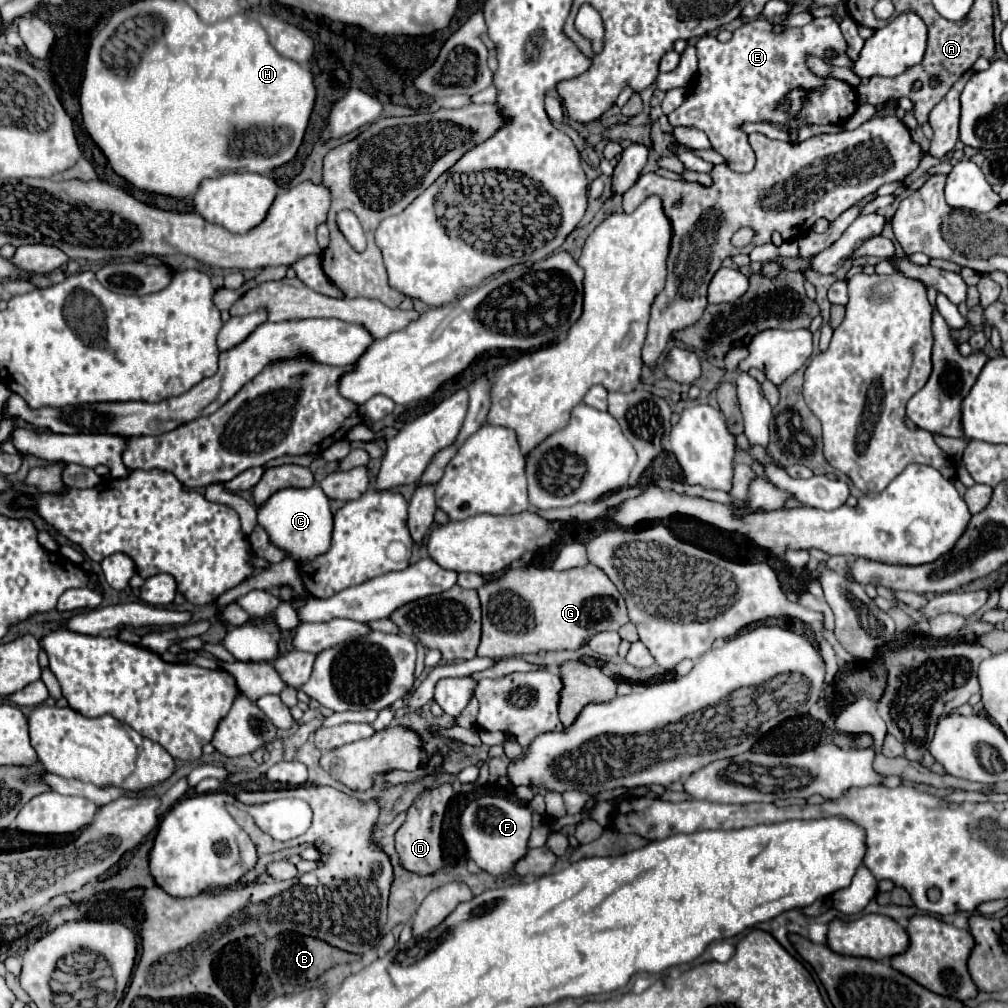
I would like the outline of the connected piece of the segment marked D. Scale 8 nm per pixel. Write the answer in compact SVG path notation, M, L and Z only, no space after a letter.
M441 785L435 791L419 795L411 803L405 823L395 833L395 849L397 849L401 865L407 871L417 873L417 875L431 875L431 873L437 873L439 869L445 867L443 845L441 845L441 823L443 823L443 815L445 815L445 809L447 809L451 795L453 795L453 787Z

